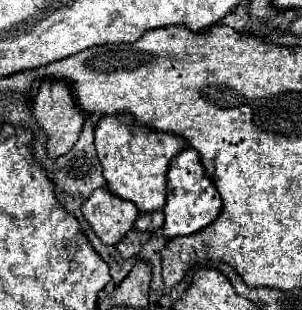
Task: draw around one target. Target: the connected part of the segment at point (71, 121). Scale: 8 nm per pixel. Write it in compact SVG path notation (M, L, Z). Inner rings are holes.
M46 79L38 87L38 93L36 93L34 103L32 103L32 117L36 119L36 123L46 133L46 139L48 139L46 151L48 151L48 157L52 157L52 159L60 157L60 155L66 155L74 147L74 143L76 143L76 139L82 131L82 123L84 123L84 113L80 113L76 109L70 87L62 81L50 81L50 79Z

